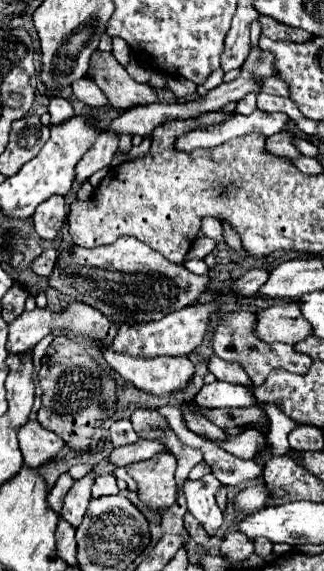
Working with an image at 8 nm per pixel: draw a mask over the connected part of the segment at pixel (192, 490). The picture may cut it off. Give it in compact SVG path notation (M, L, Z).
M208 474L202 480L186 478L180 488L188 502L188 512L200 520L210 536L222 526L222 510L216 504L216 492L220 486L222 484L214 478L214 474Z

